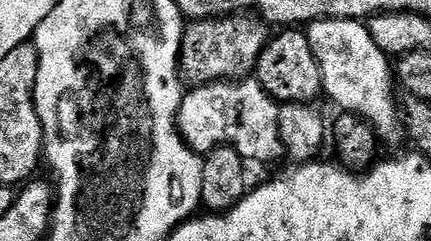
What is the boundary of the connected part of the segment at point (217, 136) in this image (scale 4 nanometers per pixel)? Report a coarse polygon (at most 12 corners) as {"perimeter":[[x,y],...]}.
{"perimeter":[[255,79],[184,94],[176,123],[195,153],[285,154],[280,105]]}

